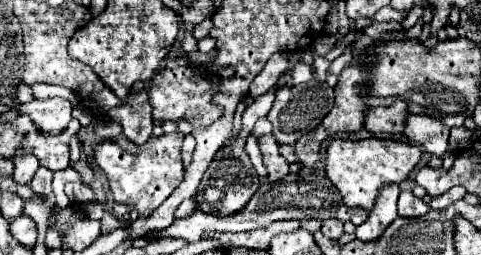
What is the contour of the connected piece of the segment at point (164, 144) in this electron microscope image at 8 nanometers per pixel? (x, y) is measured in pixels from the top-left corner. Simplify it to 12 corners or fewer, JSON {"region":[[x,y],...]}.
{"region":[[184,134],[94,148],[114,202],[150,216],[184,180]]}

